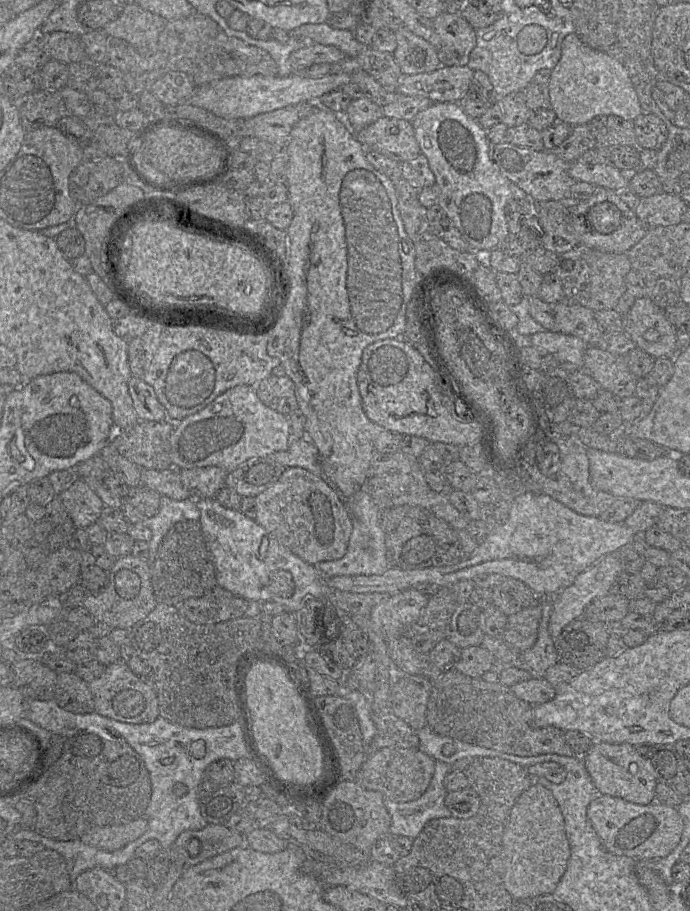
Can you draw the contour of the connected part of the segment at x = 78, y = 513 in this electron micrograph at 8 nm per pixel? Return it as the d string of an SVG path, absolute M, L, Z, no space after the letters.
M76 477L58 496L76 529L86 529L98 522L104 503L84 479Z

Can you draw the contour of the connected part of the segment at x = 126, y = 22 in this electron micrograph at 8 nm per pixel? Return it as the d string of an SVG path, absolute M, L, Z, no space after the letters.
M134 2L122 6L119 17L108 23L103 31L108 37L126 41L141 55L150 56L156 51L159 35L167 22Z

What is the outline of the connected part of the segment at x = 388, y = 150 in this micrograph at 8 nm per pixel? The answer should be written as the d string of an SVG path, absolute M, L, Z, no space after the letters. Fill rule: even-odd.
M382 116L354 133L367 150L376 151L400 163L413 160L421 154L411 121Z

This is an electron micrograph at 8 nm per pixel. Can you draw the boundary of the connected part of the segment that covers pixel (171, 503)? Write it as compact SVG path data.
M161 496L159 512L151 518L143 519L143 524L152 531L147 560L150 569L164 536L174 524L180 521L200 521L200 511L196 502L197 498L195 497L174 500L167 496Z

